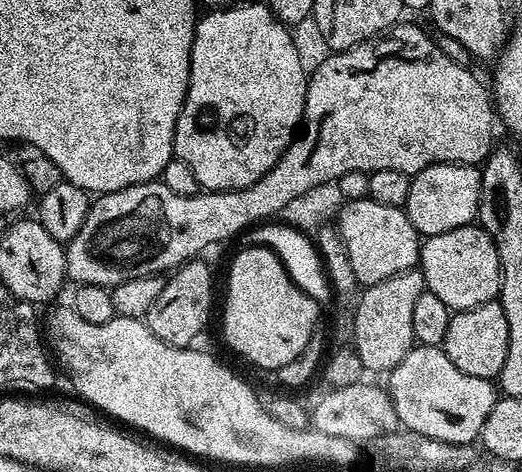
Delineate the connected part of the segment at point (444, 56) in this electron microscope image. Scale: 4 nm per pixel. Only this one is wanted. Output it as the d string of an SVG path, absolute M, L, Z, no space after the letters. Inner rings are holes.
M399 21L388 31L382 32L375 39L365 39L363 43L356 44L346 51L327 54L327 59L319 65L315 71L309 72L306 81L306 100L304 101L304 113L302 114L301 124L294 136L294 139L286 147L286 152L280 157L280 161L268 174L260 177L251 187L246 187L243 191L206 191L197 195L177 195L168 189L161 181L151 181L149 183L137 183L131 187L125 187L119 191L107 191L99 194L91 202L88 209L88 217L84 217L84 225L80 225L80 233L72 237L70 242L65 244L66 248L66 273L75 284L81 285L100 285L107 289L113 289L124 281L132 281L136 277L148 277L149 275L161 276L165 273L173 272L182 266L187 260L193 260L201 256L205 247L210 247L213 243L222 243L225 239L230 239L233 235L245 232L247 229L277 216L290 201L307 193L308 190L320 186L321 183L332 183L344 173L353 171L365 171L367 173L376 169L400 169L406 175L414 176L418 171L423 171L428 165L433 163L472 163L481 165L490 156L494 143L494 123L496 127L496 108L491 92L469 71L466 67L461 67L452 56L446 51L438 48L438 43L422 27L417 27L414 23Z

